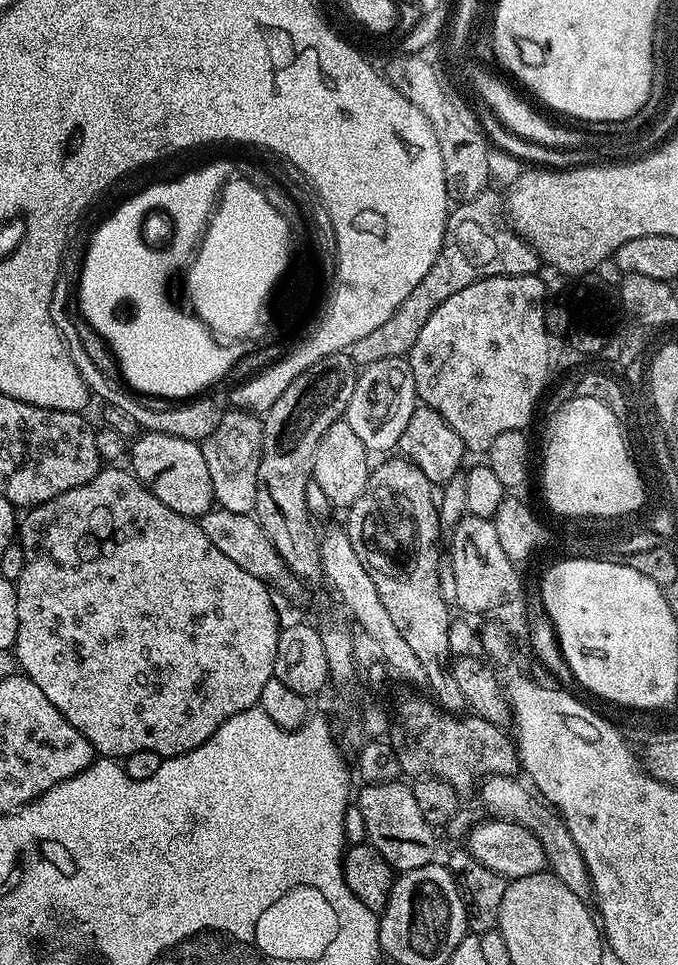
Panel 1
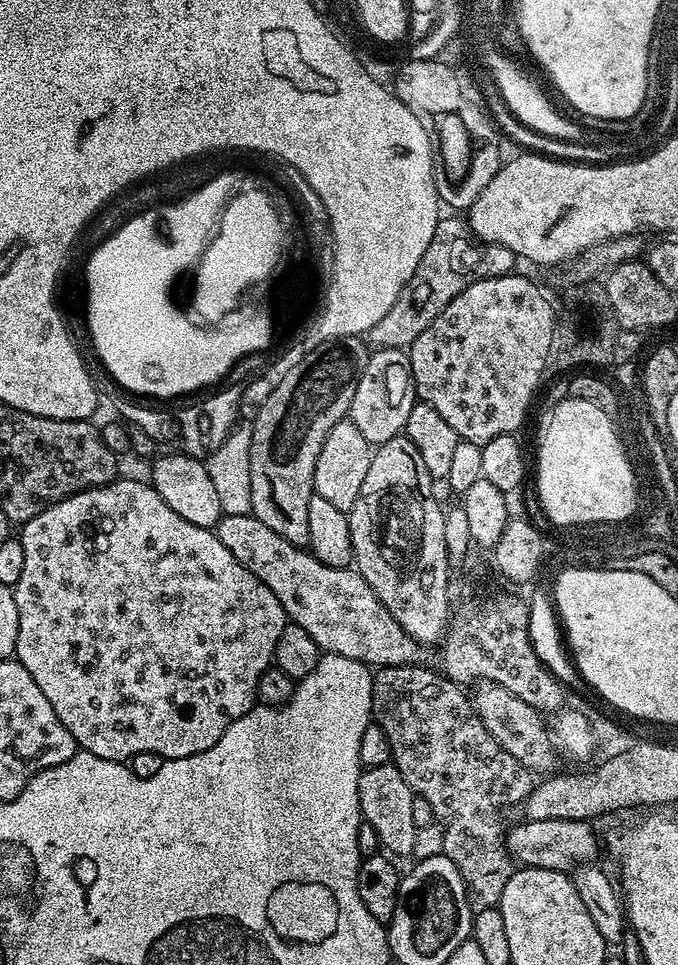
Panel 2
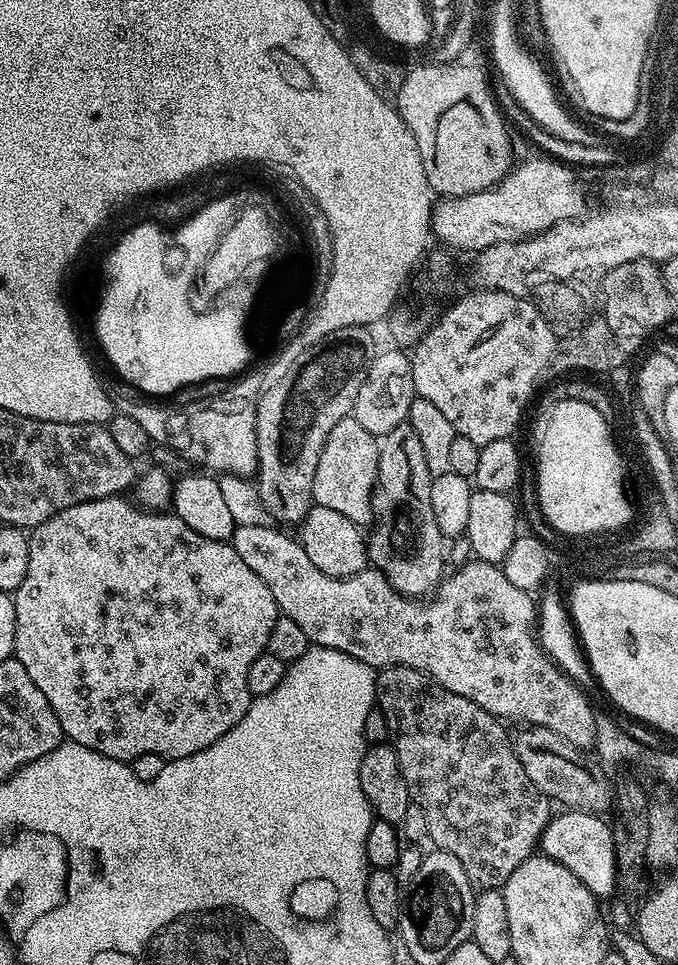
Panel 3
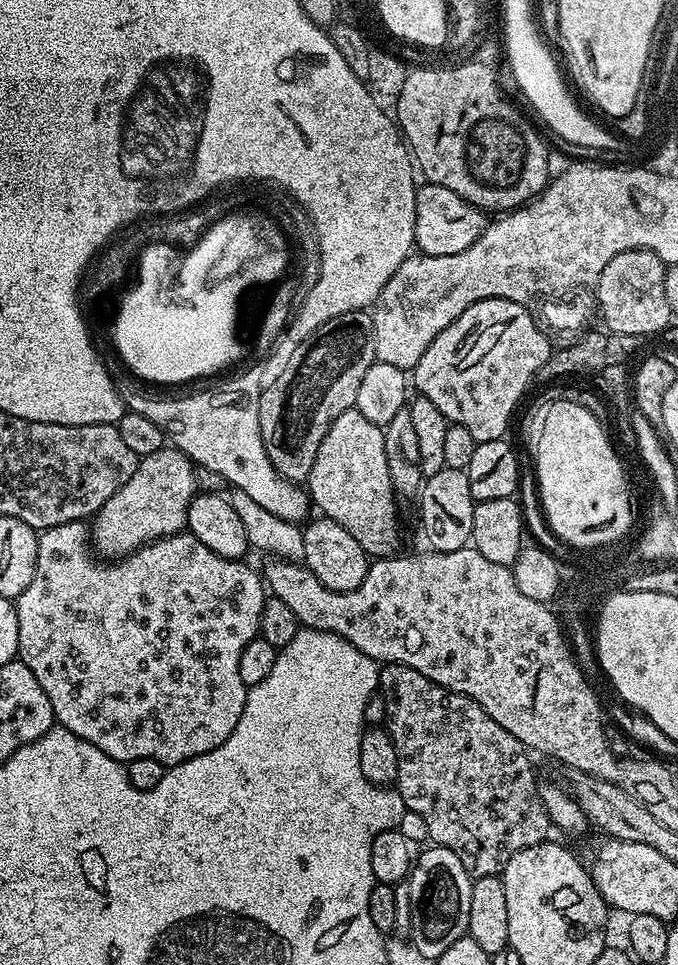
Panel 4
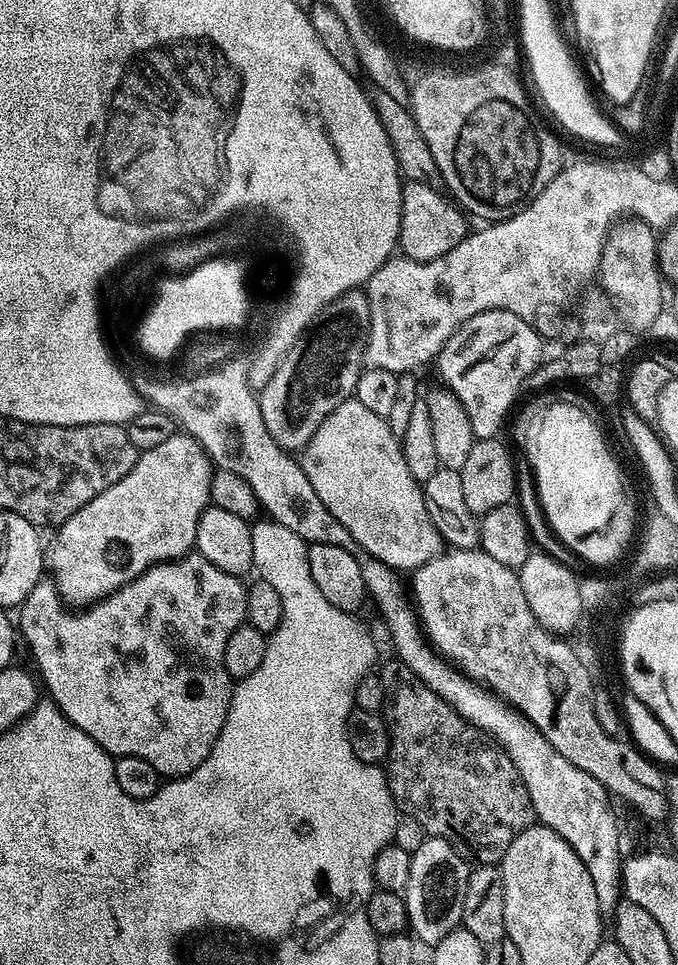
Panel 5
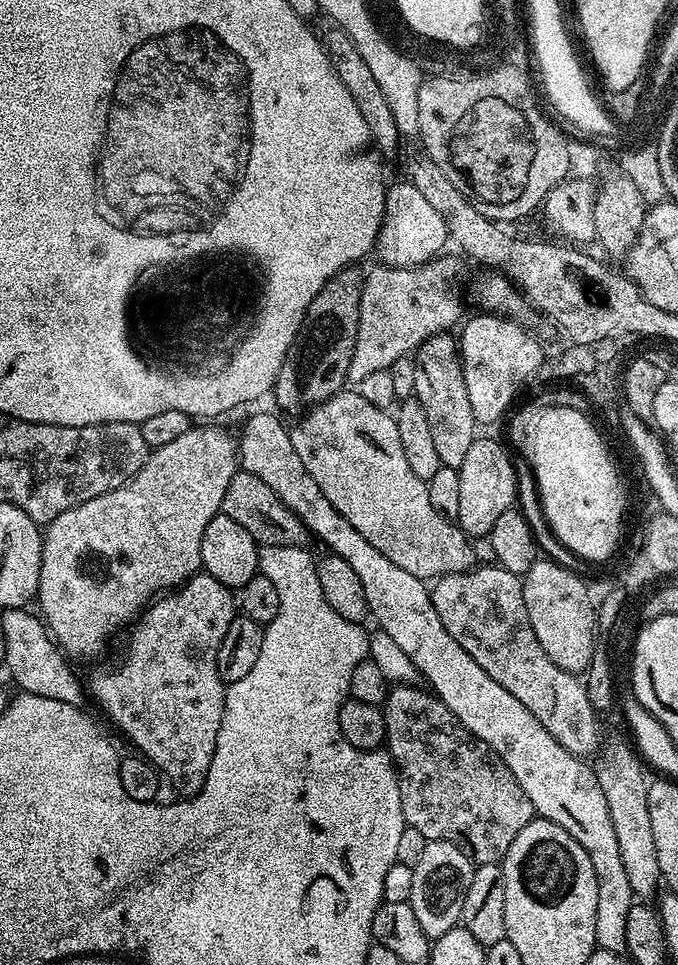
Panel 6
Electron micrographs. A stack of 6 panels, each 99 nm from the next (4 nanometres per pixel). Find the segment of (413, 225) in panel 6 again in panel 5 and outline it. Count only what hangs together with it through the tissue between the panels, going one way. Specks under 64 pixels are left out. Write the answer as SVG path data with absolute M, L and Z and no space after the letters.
M407 181L402 187L399 251L411 260L442 258L442 254L454 250L454 246L458 246L458 242L468 235L470 225L464 219L466 216L460 205L449 199L439 187Z

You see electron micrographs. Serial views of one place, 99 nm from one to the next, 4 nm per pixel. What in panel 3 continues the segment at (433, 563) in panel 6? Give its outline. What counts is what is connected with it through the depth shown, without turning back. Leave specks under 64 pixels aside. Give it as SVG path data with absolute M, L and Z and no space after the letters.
M349 414L330 430L326 446L322 446L322 458L318 458L318 470L314 470L314 490L312 498L316 504L338 510L345 518L359 526L373 523L372 490L378 474L379 443Z

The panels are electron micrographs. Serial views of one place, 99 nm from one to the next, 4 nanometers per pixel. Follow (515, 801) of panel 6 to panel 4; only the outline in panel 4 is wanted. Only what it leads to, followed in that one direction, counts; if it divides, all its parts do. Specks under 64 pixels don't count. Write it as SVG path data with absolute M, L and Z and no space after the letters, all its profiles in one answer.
M386 664L381 667L378 695L386 702L386 727L398 754L395 791L399 792L405 809L418 814L426 822L428 840L433 845L448 848L454 854L458 854L458 858L469 876L473 878L500 876L506 862L510 862L510 858L514 858L514 854L518 854L518 850L526 850L535 844L543 844L549 839L548 811L540 797L540 784L538 779L536 780L535 770L532 769L531 758L533 759L533 757L530 755L529 749L525 748L522 742L518 742L518 738L514 738L514 734L510 734L510 730L502 730L502 726L498 726L498 722L494 722L494 718L490 718L490 714L486 714L486 710L482 710L482 706L478 706L478 702L474 702L469 696L463 696L448 688L438 686L433 680L426 678L421 672L405 664Z

